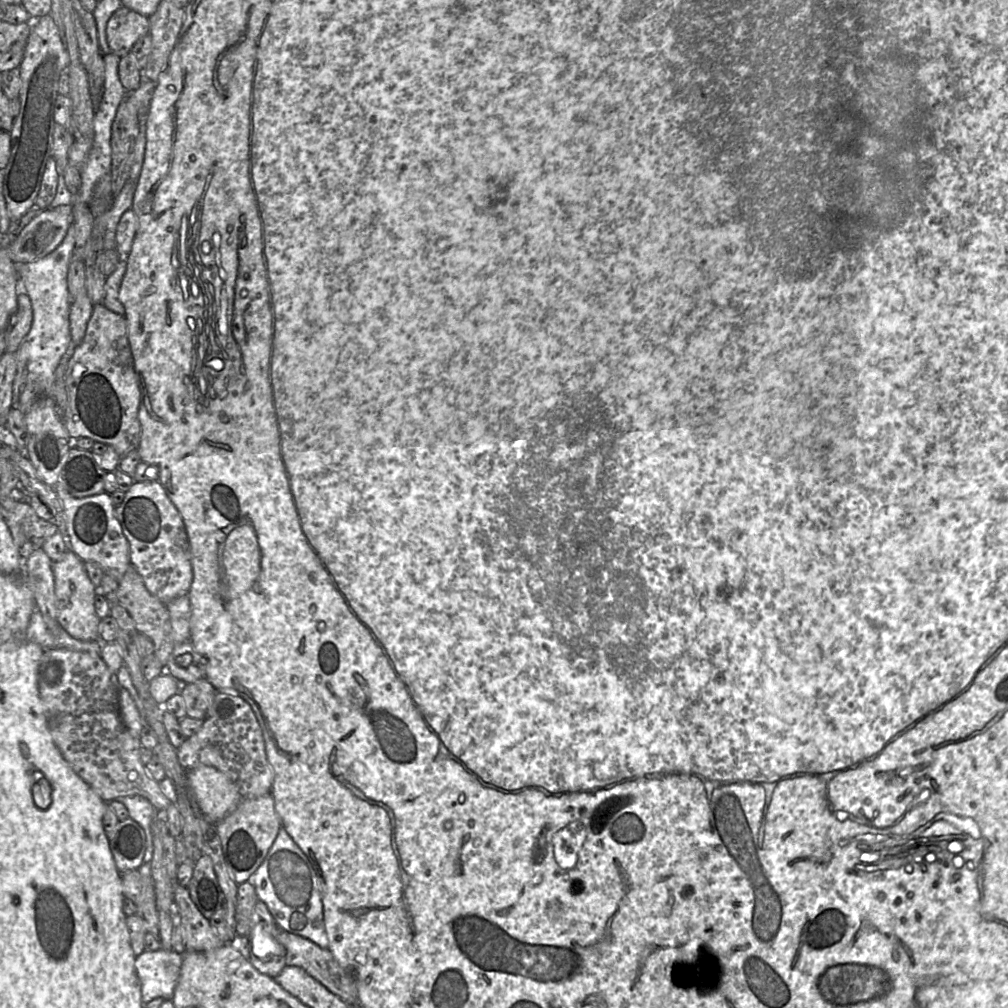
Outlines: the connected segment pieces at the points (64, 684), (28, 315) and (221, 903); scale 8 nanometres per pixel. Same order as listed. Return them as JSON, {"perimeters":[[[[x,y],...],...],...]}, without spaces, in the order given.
{"perimeters":[[[[67,648],[45,650],[38,669],[38,690],[47,727],[63,759],[103,802],[126,796],[142,796],[156,810],[166,810],[169,807],[172,802],[163,795],[159,782],[148,774],[146,766],[141,762],[140,739],[133,737],[121,721],[117,676],[109,670],[100,655]]],[[[25,292],[18,295],[17,311],[12,315],[7,332],[6,352],[17,353],[33,321],[31,300]]],[[[203,855],[195,863],[193,876],[187,888],[191,899],[208,920],[219,909],[225,908],[225,896],[209,856]]]]}

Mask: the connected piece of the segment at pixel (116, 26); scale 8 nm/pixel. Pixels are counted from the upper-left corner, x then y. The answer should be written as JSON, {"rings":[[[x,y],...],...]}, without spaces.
{"rings":[[[125,6],[119,8],[110,17],[106,36],[110,52],[118,57],[130,53],[134,44],[149,34],[149,17]]]}

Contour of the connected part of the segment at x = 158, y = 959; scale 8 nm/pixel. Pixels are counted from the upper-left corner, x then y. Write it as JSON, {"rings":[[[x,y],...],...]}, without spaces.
{"rings":[[[160,949],[145,950],[135,958],[135,969],[141,983],[141,1000],[148,1003],[156,998],[171,1000],[178,984],[183,955]]]}

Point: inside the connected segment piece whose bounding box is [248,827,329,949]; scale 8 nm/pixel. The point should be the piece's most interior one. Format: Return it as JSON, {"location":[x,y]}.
{"location":[286,882]}

